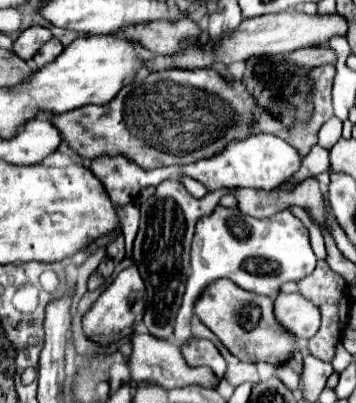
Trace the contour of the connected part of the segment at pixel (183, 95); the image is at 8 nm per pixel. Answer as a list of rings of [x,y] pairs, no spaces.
[[[324,65],[324,67],[316,67],[310,71],[310,79],[314,85],[314,103],[316,103],[316,115],[312,119],[312,123],[308,127],[292,127],[292,131],[284,131],[284,127],[280,127],[280,123],[276,123],[276,119],[272,119],[272,115],[264,115],[264,111],[256,111],[256,103],[252,103],[252,99],[248,99],[248,93],[244,91],[244,85],[240,81],[232,83],[232,87],[228,87],[228,83],[224,83],[224,79],[220,79],[220,75],[216,75],[216,71],[212,71],[210,67],[204,69],[166,69],[166,71],[152,71],[148,77],[144,77],[142,81],[136,81],[132,85],[126,85],[114,99],[112,103],[98,107],[98,105],[84,105],[80,109],[62,113],[62,115],[48,115],[48,113],[38,113],[38,117],[48,119],[52,125],[56,125],[56,129],[62,133],[62,137],[70,143],[70,147],[86,159],[96,159],[96,155],[114,155],[114,153],[124,153],[128,155],[134,163],[140,163],[140,167],[144,169],[152,169],[152,167],[166,167],[166,165],[188,165],[196,159],[206,159],[208,155],[216,155],[216,151],[220,151],[220,147],[224,147],[224,143],[228,143],[228,139],[240,139],[240,135],[248,135],[248,123],[252,123],[252,131],[264,131],[264,133],[274,133],[280,135],[282,139],[286,139],[288,143],[292,143],[292,147],[296,147],[300,151],[300,155],[304,157],[312,145],[318,143],[318,129],[322,127],[324,121],[328,121],[332,117],[332,105],[330,105],[330,89],[332,89],[332,75],[334,75],[334,65]]]

